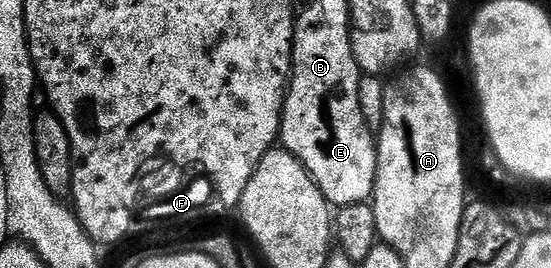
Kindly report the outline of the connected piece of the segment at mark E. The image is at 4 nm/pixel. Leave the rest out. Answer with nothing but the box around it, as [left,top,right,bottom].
[278,63,378,208]

